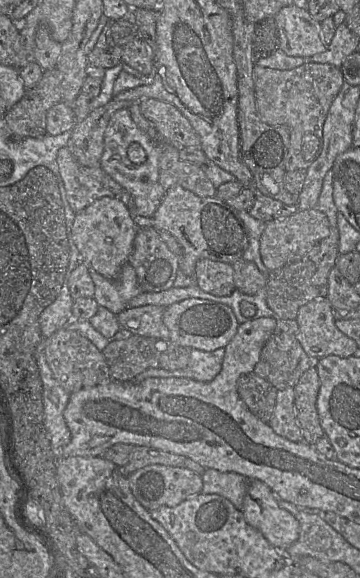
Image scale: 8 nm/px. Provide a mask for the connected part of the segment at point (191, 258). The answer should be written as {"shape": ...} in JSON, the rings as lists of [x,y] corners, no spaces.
{"shape":[[[174,185],[166,191],[165,197],[152,217],[134,215],[134,220],[139,228],[153,227],[173,235],[183,249],[179,259],[179,269],[187,276],[194,277],[196,263],[200,259],[233,264],[242,258],[249,246],[250,235],[247,235],[247,226],[242,222],[239,213],[244,213],[265,229],[266,223],[254,218],[249,211],[233,208],[217,195],[200,197],[179,185]]]}

